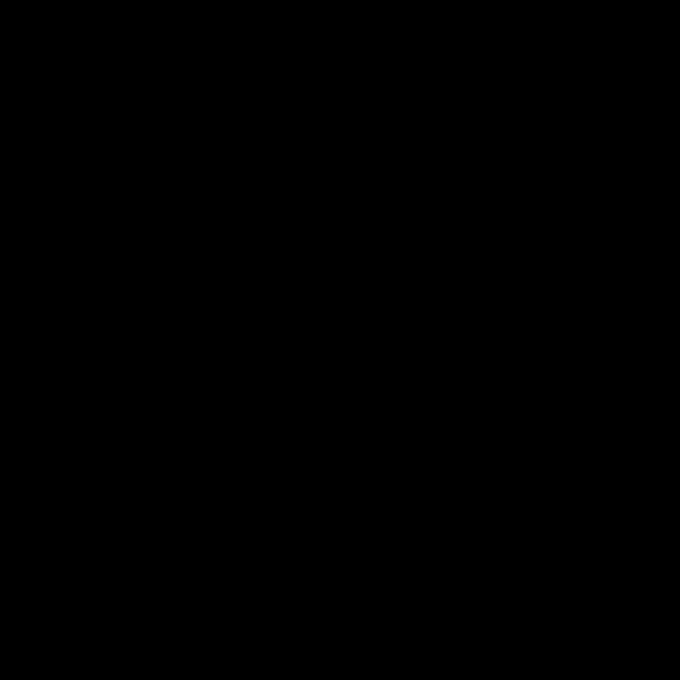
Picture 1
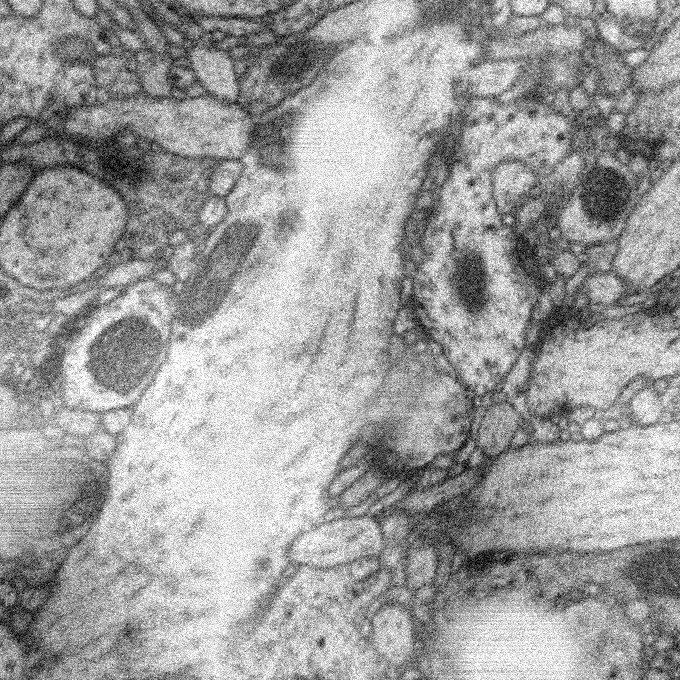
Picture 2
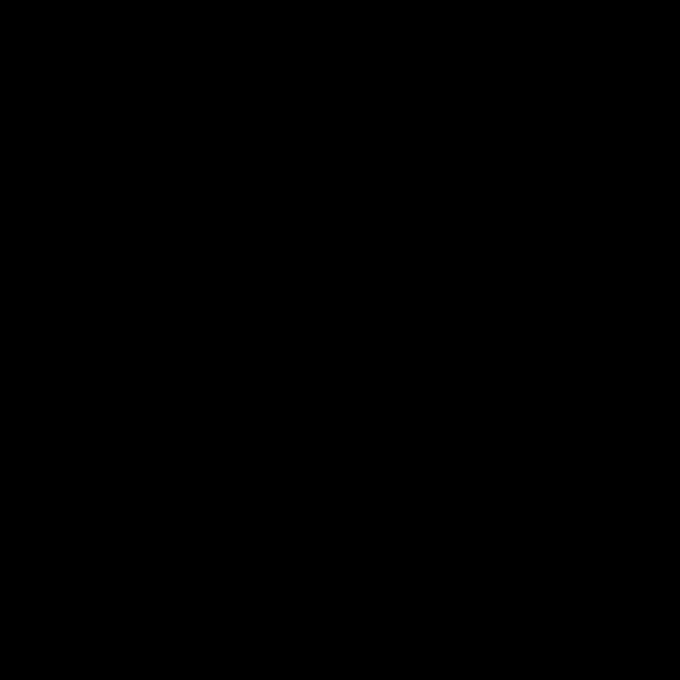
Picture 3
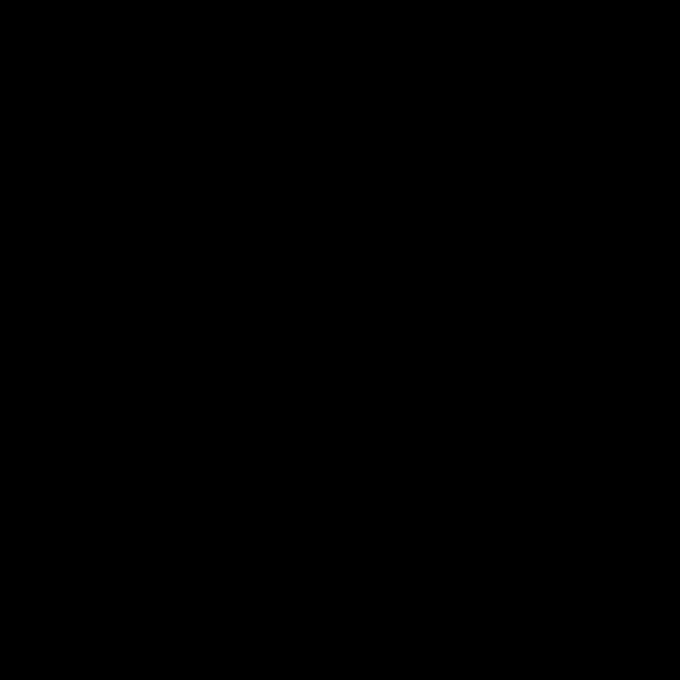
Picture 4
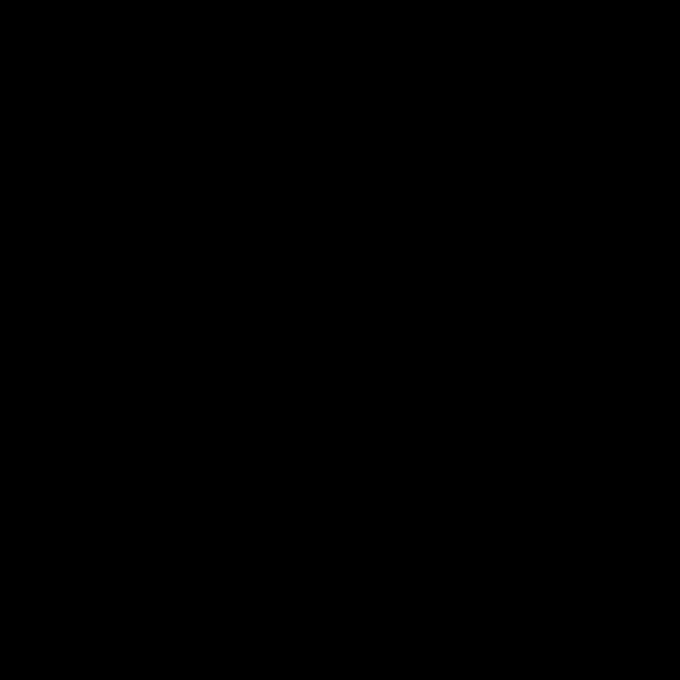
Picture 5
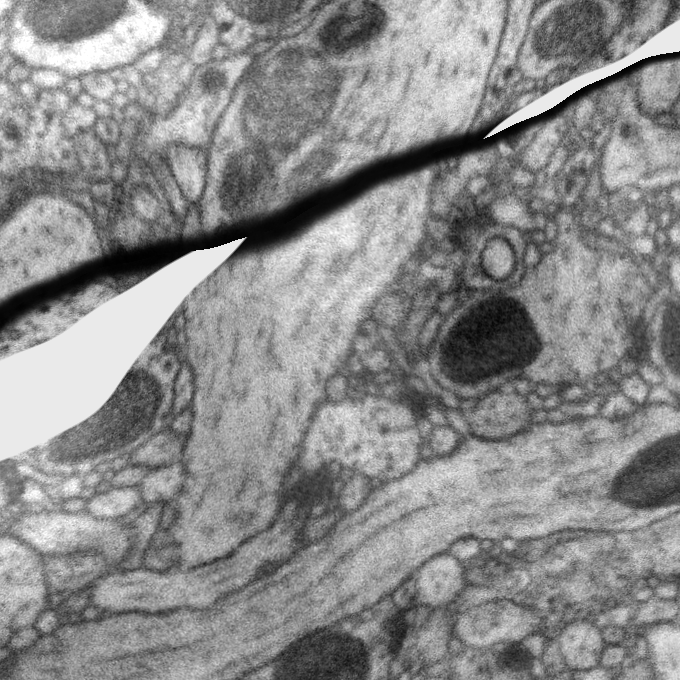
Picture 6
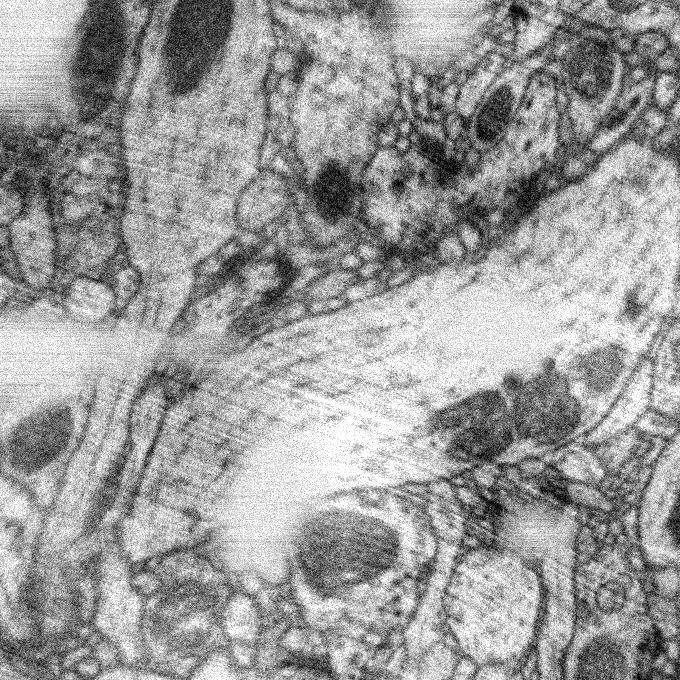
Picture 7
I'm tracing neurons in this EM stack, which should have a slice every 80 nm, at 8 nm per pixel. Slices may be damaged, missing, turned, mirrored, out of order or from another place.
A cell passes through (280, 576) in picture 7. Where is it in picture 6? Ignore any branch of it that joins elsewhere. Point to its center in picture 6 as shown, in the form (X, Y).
(162, 446)

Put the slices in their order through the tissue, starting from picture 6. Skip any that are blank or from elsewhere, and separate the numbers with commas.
6, 7, 2

